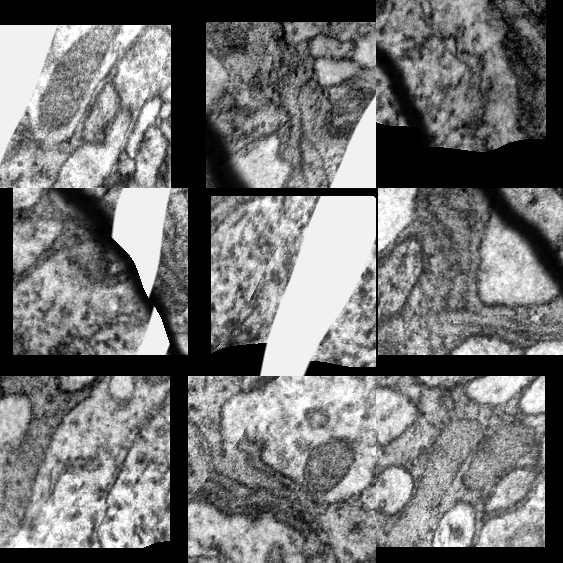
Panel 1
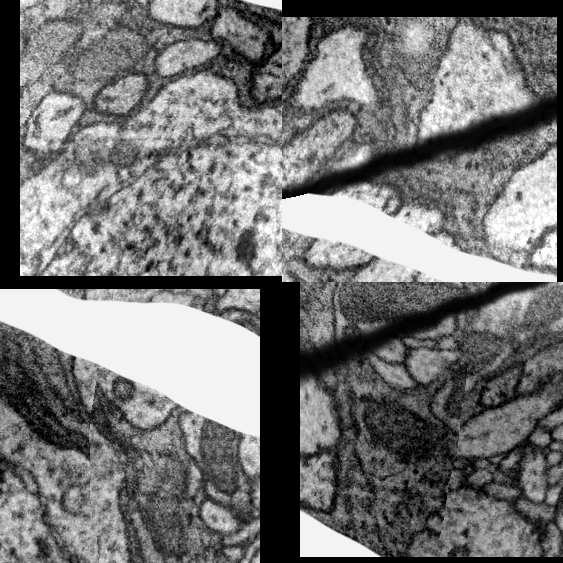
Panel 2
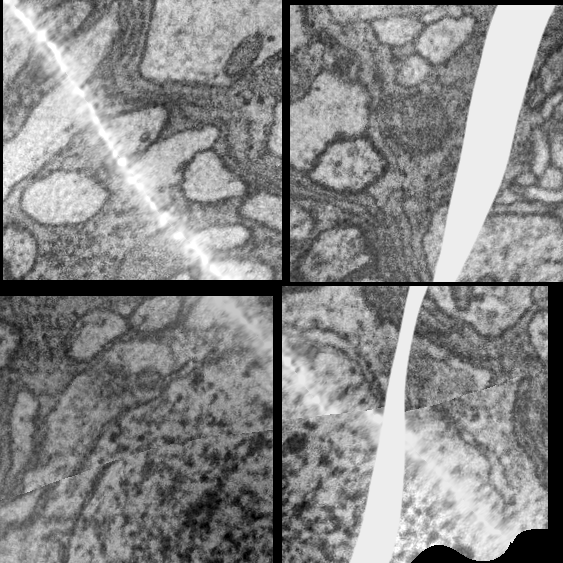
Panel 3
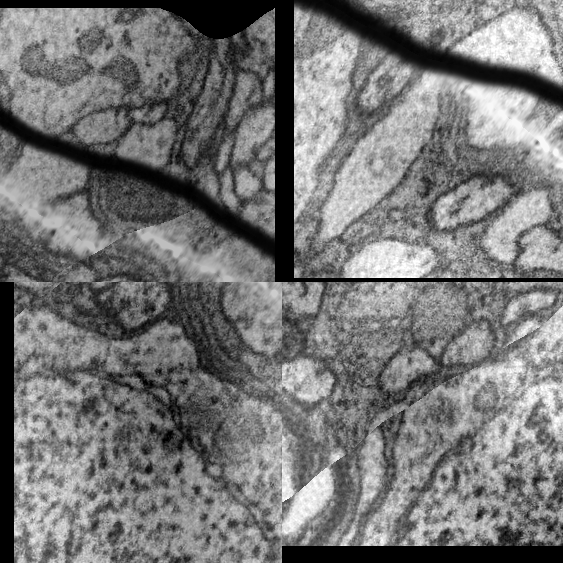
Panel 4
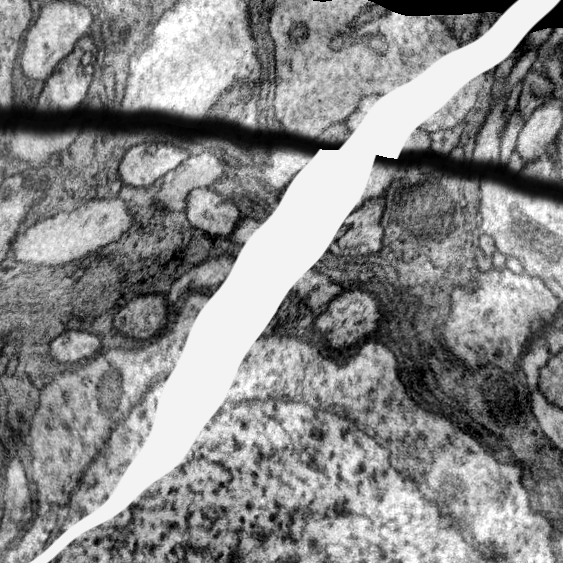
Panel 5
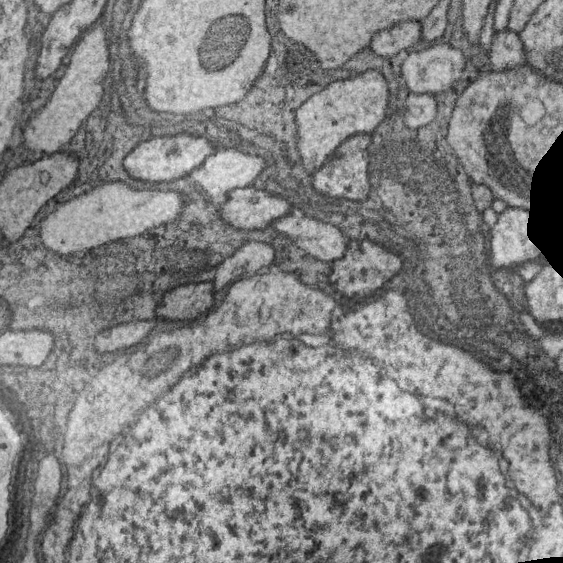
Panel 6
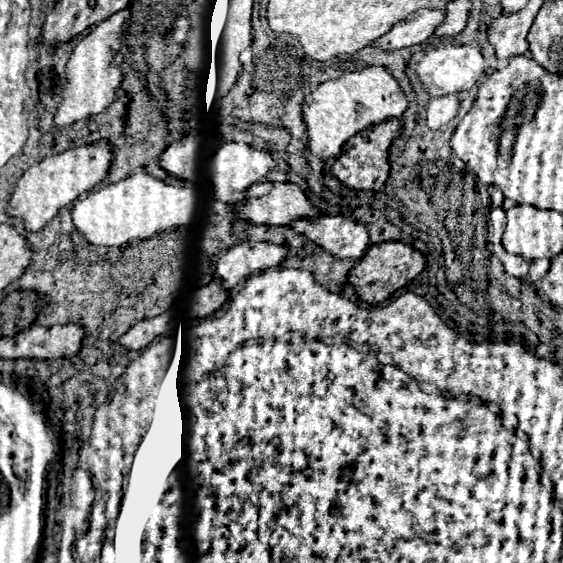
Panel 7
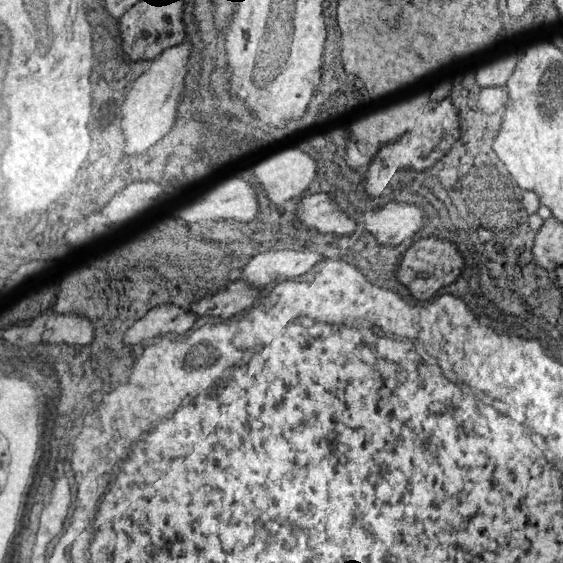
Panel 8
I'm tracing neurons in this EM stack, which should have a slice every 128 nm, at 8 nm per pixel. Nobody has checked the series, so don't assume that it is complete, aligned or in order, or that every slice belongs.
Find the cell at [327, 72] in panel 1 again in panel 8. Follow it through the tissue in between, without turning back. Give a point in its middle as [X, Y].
[492, 101]

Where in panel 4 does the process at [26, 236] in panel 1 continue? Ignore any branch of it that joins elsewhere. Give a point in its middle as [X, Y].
[534, 302]

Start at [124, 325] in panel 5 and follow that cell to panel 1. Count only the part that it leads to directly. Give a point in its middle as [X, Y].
[513, 487]

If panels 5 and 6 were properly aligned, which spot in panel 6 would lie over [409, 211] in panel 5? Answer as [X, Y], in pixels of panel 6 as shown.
[385, 160]

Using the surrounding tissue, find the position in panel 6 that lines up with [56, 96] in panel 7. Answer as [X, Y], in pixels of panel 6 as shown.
[59, 92]

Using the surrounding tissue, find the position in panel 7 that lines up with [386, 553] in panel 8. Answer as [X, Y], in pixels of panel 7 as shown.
[359, 545]

